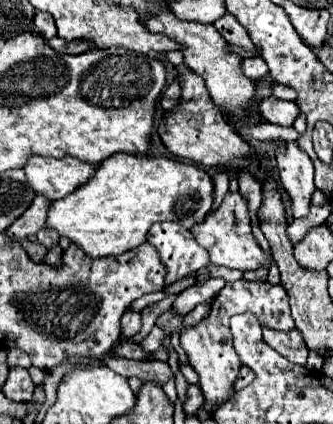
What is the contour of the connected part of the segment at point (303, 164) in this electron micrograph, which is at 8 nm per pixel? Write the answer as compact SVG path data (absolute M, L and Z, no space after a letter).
M289 141L289 147L277 155L279 179L283 189L291 199L291 215L305 217L311 207L311 195L315 193L313 183L313 163L307 153L301 153L295 141Z

